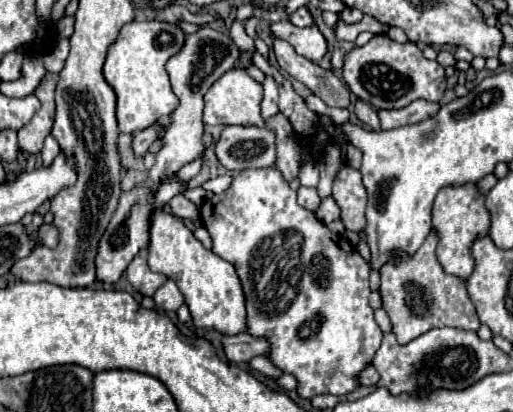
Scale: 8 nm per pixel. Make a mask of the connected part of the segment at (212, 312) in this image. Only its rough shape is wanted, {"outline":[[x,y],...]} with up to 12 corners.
{"outline":[[164,208],[148,266],[174,278],[196,326],[246,330],[234,266]]}

